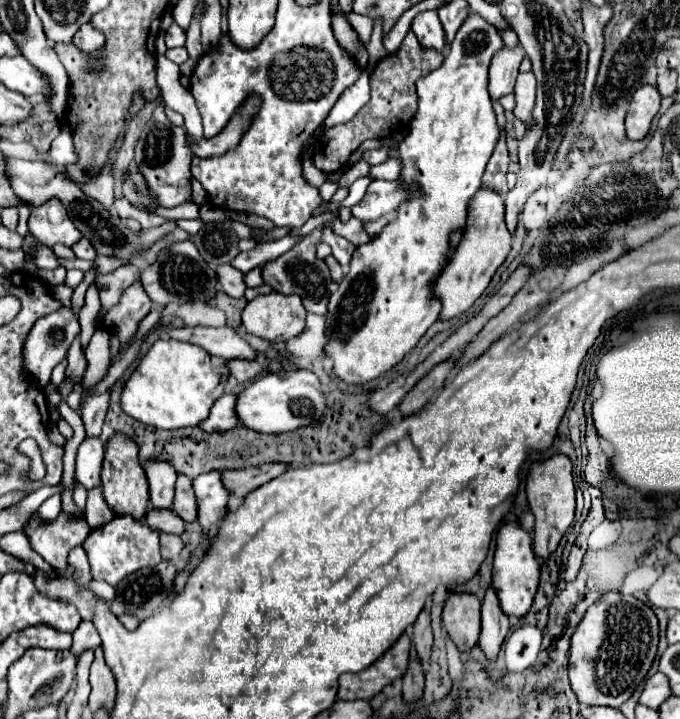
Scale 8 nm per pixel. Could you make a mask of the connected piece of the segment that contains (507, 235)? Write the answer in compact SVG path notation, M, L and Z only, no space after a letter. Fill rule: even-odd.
M480 187L472 199L472 213L468 219L466 235L462 237L460 247L456 249L456 253L452 255L452 259L446 263L446 267L436 279L434 295L442 301L440 319L444 321L452 319L472 307L472 303L488 287L496 269L504 263L510 251L510 241L512 241L512 233L504 223L504 197L488 187Z

